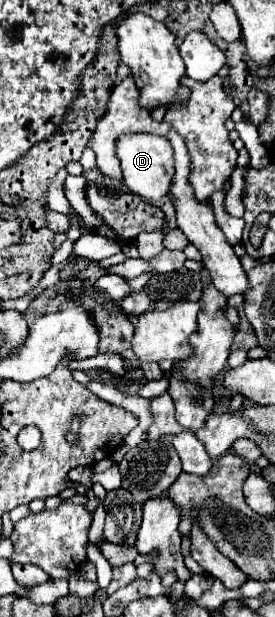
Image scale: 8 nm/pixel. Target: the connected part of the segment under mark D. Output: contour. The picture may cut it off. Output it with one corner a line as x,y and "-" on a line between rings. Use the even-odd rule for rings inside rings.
122,134
116,140
116,156
120,160
122,178
128,190
148,202
156,202
170,192
172,176
174,176
174,158
172,146
164,136
156,134

